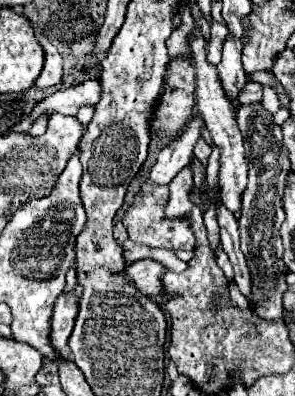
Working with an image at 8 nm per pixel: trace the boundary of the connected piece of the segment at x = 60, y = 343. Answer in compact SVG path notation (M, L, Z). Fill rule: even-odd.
M80 287L72 291L62 291L56 301L56 309L52 315L52 347L60 349L62 353L68 349L68 337L72 333L78 315L78 301L80 301Z

